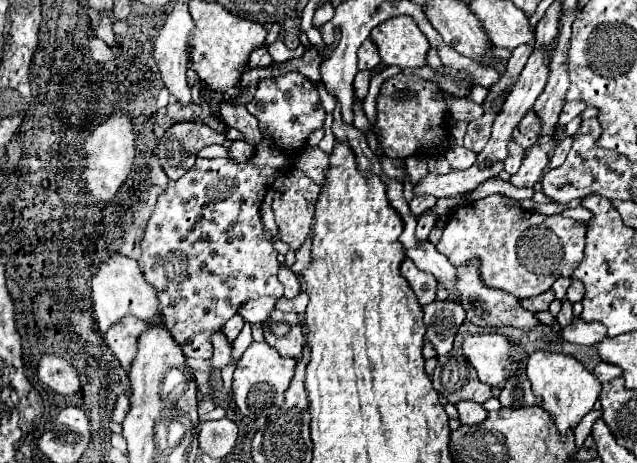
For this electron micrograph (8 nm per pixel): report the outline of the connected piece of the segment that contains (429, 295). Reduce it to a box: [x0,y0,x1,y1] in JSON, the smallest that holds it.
[401,258,437,306]

